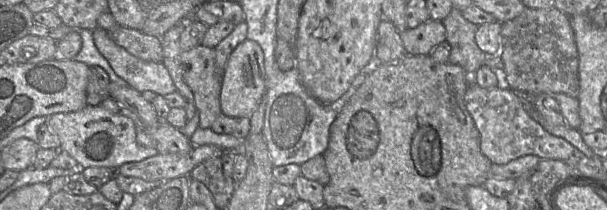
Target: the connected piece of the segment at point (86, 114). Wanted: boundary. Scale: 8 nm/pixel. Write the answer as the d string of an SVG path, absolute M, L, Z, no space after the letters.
M86 105L78 111L52 114L46 117L46 124L59 138L60 150L72 156L82 168L118 169L124 163L138 162L160 153L154 148L138 144L131 119L113 114L101 105Z

